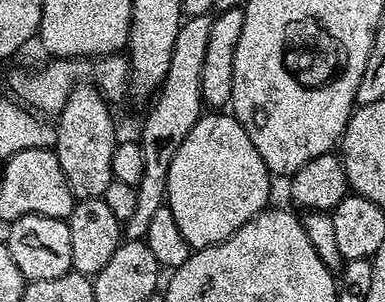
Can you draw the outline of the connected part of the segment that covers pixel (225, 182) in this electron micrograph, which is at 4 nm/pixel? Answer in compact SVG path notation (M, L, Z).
M206 112L194 125L192 132L184 136L184 144L180 144L172 160L172 168L168 168L166 205L170 207L172 216L176 216L176 225L180 227L184 240L188 240L191 251L203 250L228 240L241 226L248 224L248 220L267 209L270 181L270 169L264 164L260 152L256 152L256 144L248 140L248 132L244 132L233 113Z

